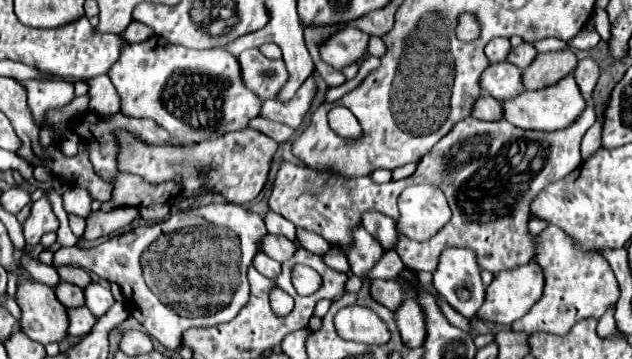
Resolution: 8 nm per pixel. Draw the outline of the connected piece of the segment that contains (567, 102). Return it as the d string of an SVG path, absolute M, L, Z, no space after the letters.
M568 74L568 78L562 78L556 86L548 86L544 90L524 90L524 94L518 94L516 98L508 102L500 102L500 104L504 110L504 120L508 120L510 124L518 128L544 130L544 132L562 130L570 126L580 116L580 112L586 108L586 102L576 86L574 74Z

